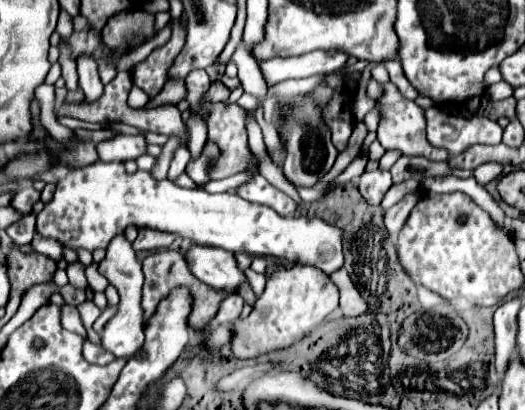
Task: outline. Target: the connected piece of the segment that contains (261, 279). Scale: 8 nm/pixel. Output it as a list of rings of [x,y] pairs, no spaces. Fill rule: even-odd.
[[[249,268],[249,270],[245,270],[245,274],[247,274],[247,280],[249,280],[251,290],[253,290],[257,296],[259,296],[259,294],[263,294],[263,288],[265,288],[267,276],[265,276],[265,274],[257,274],[257,272],[253,272],[251,268]]]

